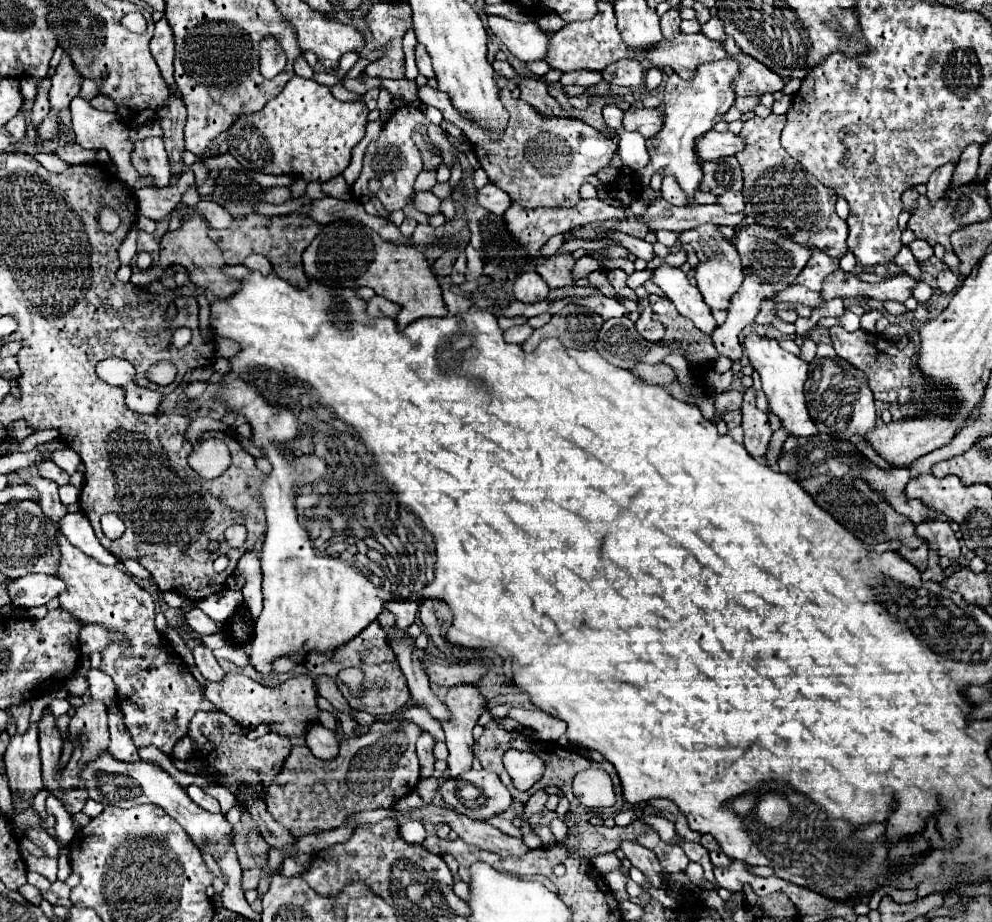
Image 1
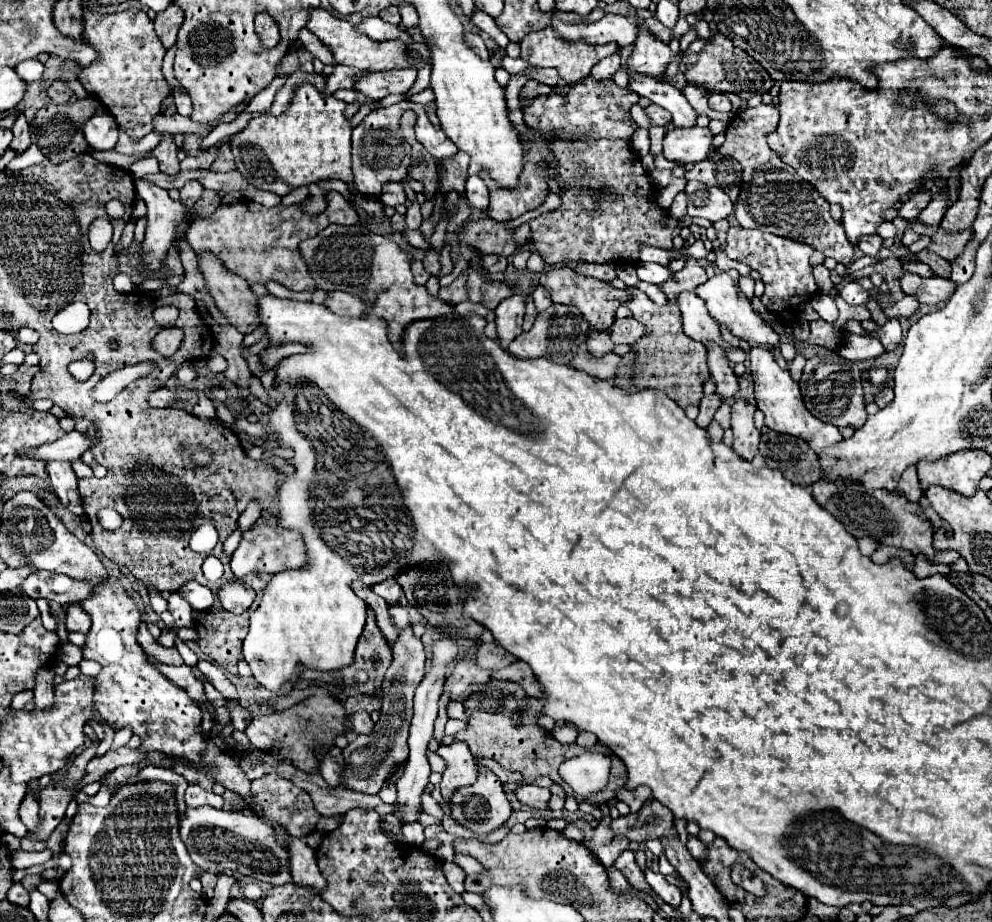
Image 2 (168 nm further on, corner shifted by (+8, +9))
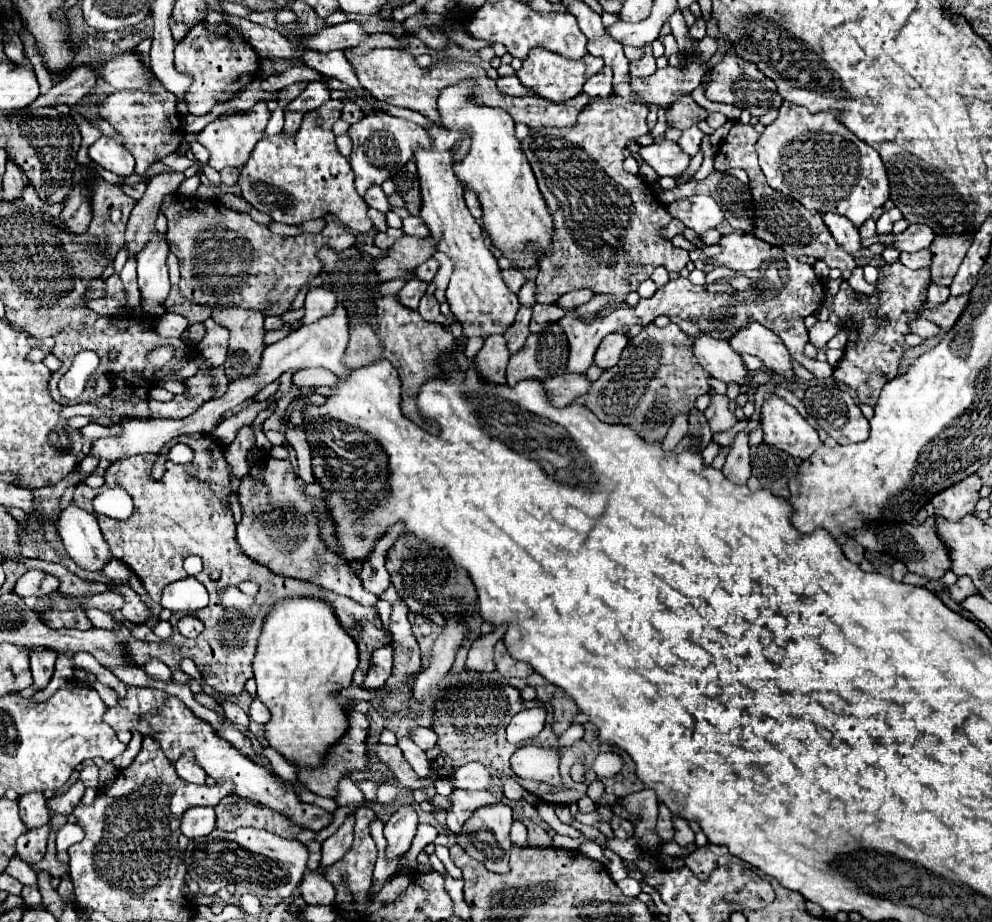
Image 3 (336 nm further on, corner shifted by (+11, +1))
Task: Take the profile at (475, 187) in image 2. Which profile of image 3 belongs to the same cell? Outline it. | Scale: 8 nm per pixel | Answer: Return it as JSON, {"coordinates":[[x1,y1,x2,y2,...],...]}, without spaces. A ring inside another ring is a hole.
{"coordinates":[[466,192,466,204,468,204,470,214,472,214,476,220,480,220,480,218,482,218,482,206,480,206,480,200,478,200,478,196,476,196,474,192]]}

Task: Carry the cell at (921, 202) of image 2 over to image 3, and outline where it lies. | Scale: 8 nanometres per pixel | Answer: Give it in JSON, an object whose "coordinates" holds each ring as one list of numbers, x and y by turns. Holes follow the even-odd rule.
{"coordinates":[[892,208,890,212,884,212,884,214,878,218,878,228,876,228,878,236,880,236,880,234,890,234,890,232,892,232,892,224,894,224,896,220,900,220,900,218,902,218,902,214,900,214,896,208]]}

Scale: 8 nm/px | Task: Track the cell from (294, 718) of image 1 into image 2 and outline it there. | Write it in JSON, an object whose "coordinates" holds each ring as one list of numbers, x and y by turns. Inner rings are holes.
{"coordinates":[[311,684,309,692,311,696,307,696,305,700,301,700,299,704,287,710,281,710,281,712,273,710,269,714,251,714,251,720,245,730,251,744,259,750,271,752,275,742,281,742,279,754,291,760,303,772,317,770,317,754,313,752,315,744,321,742,325,748,329,748,333,744,331,738,335,738,337,734,343,734,347,728,347,720,345,720,347,712,337,698,333,698,323,686,317,686,317,684]]}

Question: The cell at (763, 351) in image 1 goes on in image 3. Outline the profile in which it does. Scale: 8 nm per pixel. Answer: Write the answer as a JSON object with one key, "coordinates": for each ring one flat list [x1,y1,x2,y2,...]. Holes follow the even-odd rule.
{"coordinates":[[780,396,768,398,762,406,762,430,766,444,802,460,810,458,814,448,822,446,818,432]]}

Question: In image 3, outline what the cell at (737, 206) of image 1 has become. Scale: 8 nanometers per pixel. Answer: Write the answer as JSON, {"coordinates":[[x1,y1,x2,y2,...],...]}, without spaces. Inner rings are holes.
{"coordinates":[[710,196,678,198,666,206,666,212,694,232,706,232,722,222,722,210]]}

